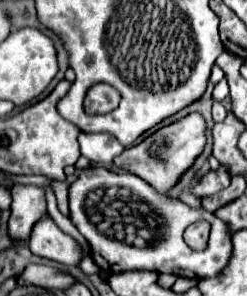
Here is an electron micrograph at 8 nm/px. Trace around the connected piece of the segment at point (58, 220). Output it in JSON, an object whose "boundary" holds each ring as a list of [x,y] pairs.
{"boundary":[[[46,187],[46,193],[48,193],[48,213],[50,213],[50,217],[54,219],[54,223],[56,223],[64,233],[68,233],[68,235],[72,235],[74,239],[78,239],[78,243],[84,245],[84,249],[88,251],[88,245],[86,245],[86,241],[80,237],[78,229],[74,229],[72,221],[70,221],[68,217],[64,217],[64,215],[58,211],[58,207],[56,207],[56,197],[54,197],[54,193],[52,193],[50,187]]]}

